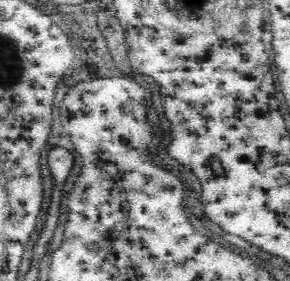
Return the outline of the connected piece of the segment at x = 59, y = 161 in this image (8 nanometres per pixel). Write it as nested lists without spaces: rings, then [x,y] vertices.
[[[55,147],[49,153],[49,167],[51,167],[51,173],[53,173],[53,179],[55,179],[55,189],[53,189],[53,201],[51,201],[51,211],[47,215],[47,223],[57,223],[65,179],[69,177],[69,173],[73,169],[73,153],[69,153],[67,149]]]

